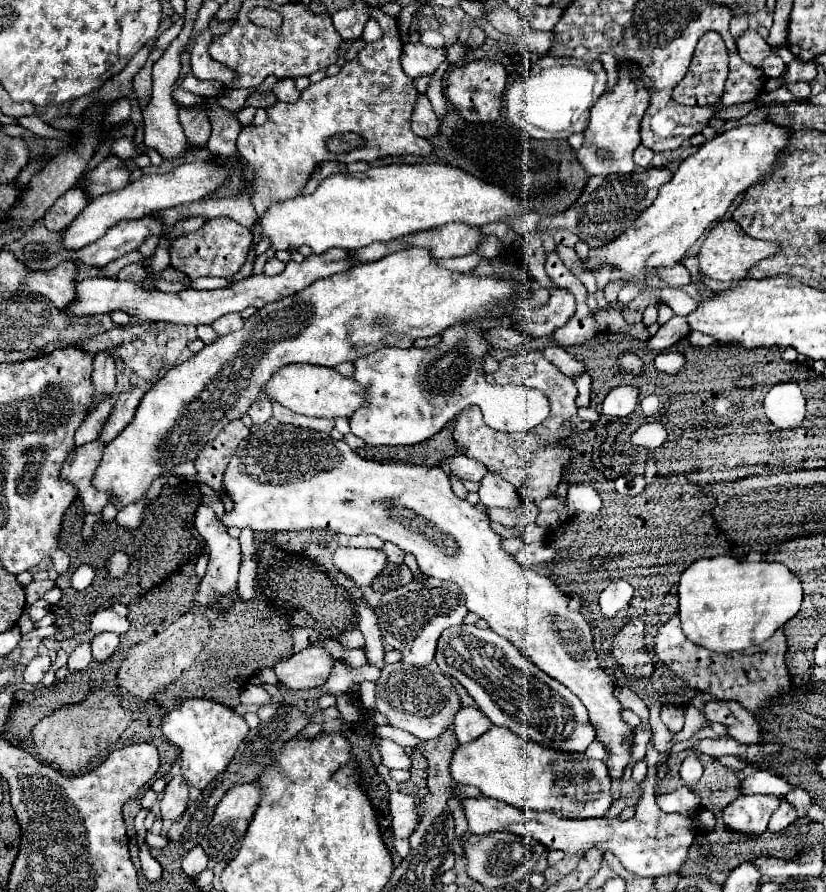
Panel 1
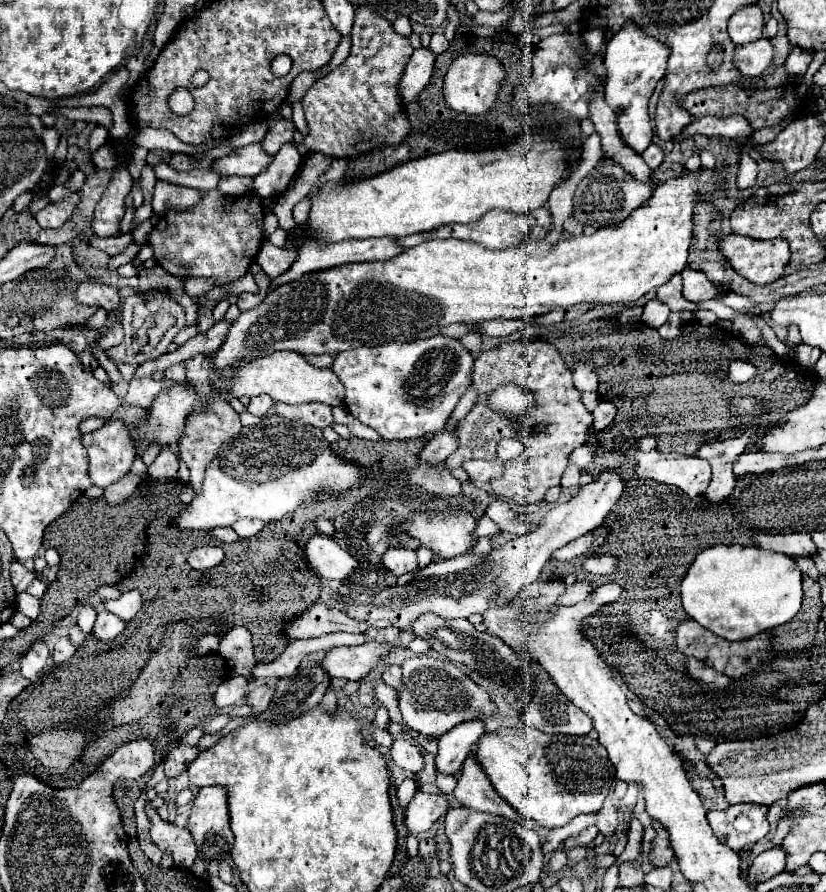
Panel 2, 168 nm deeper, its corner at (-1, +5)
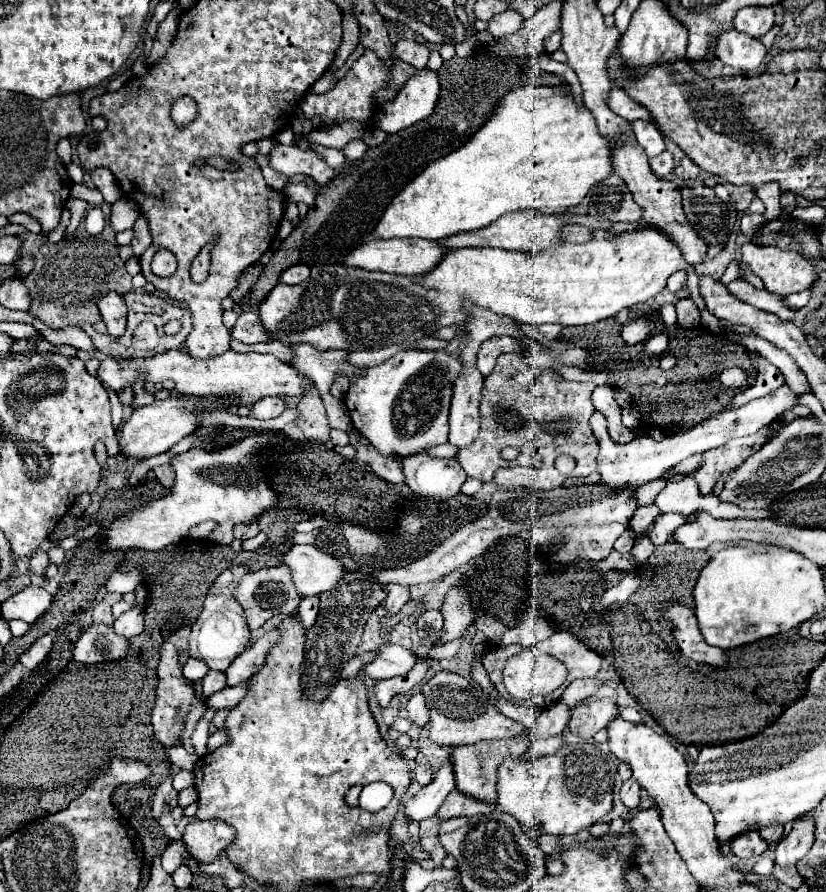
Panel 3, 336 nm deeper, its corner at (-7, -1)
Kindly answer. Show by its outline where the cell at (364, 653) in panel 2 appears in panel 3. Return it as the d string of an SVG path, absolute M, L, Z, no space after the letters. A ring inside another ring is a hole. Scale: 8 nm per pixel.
M384 643L378 649L378 657L364 667L364 675L372 679L390 679L406 675L418 663L418 655L402 645Z

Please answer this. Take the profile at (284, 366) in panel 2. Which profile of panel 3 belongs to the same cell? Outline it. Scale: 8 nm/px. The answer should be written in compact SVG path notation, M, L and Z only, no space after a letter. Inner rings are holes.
M180 349L164 351L160 355L148 359L104 359L98 367L96 377L104 383L104 387L120 393L126 387L132 387L136 377L142 377L146 383L162 383L172 381L176 391L182 395L216 395L216 397L236 397L246 405L256 403L268 395L280 397L300 397L312 387L312 381L304 375L298 375L292 365L282 363L274 355L262 353L236 353L232 349L224 351L224 355L216 355L216 359L192 359L188 353Z

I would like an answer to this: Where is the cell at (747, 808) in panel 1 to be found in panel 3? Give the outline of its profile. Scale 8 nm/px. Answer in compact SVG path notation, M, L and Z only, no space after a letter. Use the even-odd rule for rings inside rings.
M748 831L736 837L730 847L732 847L732 855L742 857L742 859L752 859L752 857L762 855L768 849L768 843L760 837L758 831Z

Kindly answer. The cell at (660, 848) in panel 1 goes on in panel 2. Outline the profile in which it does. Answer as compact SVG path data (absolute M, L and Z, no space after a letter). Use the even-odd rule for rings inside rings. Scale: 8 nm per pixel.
M472 755L464 761L462 777L458 779L454 797L460 801L462 807L468 807L468 809L474 809L480 813L494 813L494 815L506 817L510 821L522 823L524 827L532 827L530 821L522 821L518 817L518 813L514 813L514 809L510 809L510 805L506 805L506 801L502 801L498 797L498 793L494 793L486 773L478 767L478 763Z

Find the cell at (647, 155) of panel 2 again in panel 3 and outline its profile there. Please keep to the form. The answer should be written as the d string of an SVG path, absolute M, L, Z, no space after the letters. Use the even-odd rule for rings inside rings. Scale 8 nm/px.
M664 151L658 157L648 159L648 163L650 163L650 169L654 171L654 175L658 175L658 177L666 177L674 171L674 157L670 151Z

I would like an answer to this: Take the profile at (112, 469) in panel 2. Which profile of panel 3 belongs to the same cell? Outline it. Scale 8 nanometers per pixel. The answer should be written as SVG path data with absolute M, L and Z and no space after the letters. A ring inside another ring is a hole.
M168 395L166 399L156 399L152 405L146 407L138 407L134 409L130 421L122 427L120 431L120 447L122 453L130 459L130 461L138 461L142 457L152 457L158 453L168 451L168 447L176 445L182 437L194 433L200 427L200 415L206 411L228 411L228 407L240 407L242 403L238 399L230 399L228 397L210 397L206 395L204 401L192 401L186 399L184 395L172 397Z

